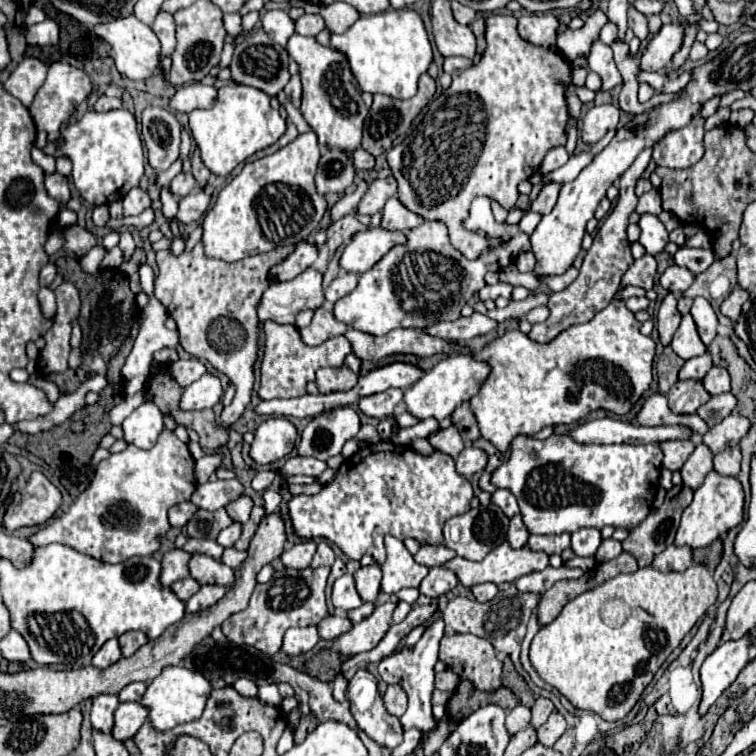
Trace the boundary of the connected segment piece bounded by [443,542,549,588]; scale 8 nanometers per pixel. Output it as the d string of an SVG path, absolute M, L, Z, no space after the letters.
M503 542L501 546L497 546L495 550L491 550L483 560L479 562L473 562L473 560L465 560L461 556L455 556L453 560L445 562L443 564L445 568L453 570L459 578L459 582L467 588L471 588L473 584L481 584L481 582L495 582L495 584L501 584L501 582L515 582L517 578L525 576L525 574L531 574L531 572L537 572L537 570L545 570L549 566L549 556L545 552L535 552L527 546L523 546L521 550L515 550L511 548L507 542Z

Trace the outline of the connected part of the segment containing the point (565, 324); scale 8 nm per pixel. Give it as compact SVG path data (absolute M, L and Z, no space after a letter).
M645 148L637 160L631 164L629 170L625 170L621 176L619 176L619 200L615 204L615 208L607 214L605 222L601 224L597 236L593 238L593 246L587 250L587 256L581 264L581 270L579 270L579 276L577 280L565 288L563 292L557 292L557 294L551 294L549 298L549 318L541 324L533 324L531 332L527 334L531 340L539 342L539 344L547 344L551 340L555 340L563 328L569 328L573 324L581 324L581 322L589 322L597 312L601 312L609 302L611 298L615 296L615 292L619 290L619 282L625 274L625 270L633 264L633 256L631 256L631 244L627 242L627 226L629 226L629 214L635 210L635 204L637 204L637 196L635 196L635 182L641 178L641 174L645 172L647 164L651 160L651 148Z

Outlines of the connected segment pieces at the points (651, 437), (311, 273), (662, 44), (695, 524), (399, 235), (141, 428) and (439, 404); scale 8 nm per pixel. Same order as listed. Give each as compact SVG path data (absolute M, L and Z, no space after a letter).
M601 418L583 422L577 428L573 428L569 434L579 444L659 444L663 440L675 440L675 438L691 438L689 428L685 426L635 426L625 424L621 420L613 418Z
M307 268L293 280L271 284L259 306L261 322L273 320L295 326L295 318L301 310L319 308L325 302L321 280L323 274L319 270Z
M667 24L647 40L647 48L641 54L639 68L645 72L661 72L665 64L671 62L673 54L679 50L683 38L681 24Z
M711 470L707 474L703 486L699 486L695 490L693 502L683 512L681 526L675 536L675 544L677 546L687 544L691 548L709 546L713 540L717 540L719 536L723 536L725 532L729 532L731 528L735 528L737 524L743 522L743 504L745 504L745 496L743 496L741 482L735 476L721 476L719 472Z
M369 228L357 232L343 250L341 268L353 274L363 274L371 270L393 246L405 242L407 238L403 232L387 232L383 228Z
M153 402L141 404L133 414L123 420L125 440L137 448L149 448L157 442L159 434L165 430L163 414Z
M449 354L445 360L441 360L439 364L435 364L421 380L417 380L407 392L405 392L405 404L407 404L407 410L419 418L419 420L425 420L425 418L437 418L437 420L443 420L447 416L451 416L451 412L471 400L479 388L483 386L483 382L489 378L491 374L491 366L483 360L477 360L469 354Z

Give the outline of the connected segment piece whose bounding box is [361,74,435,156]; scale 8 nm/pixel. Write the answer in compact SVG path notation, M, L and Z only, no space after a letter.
M423 74L419 78L419 90L413 98L409 100L395 100L395 98L389 98L389 96L383 96L383 94L375 94L373 96L373 106L369 110L369 116L365 120L365 128L363 128L363 142L361 142L361 148L367 150L369 154L373 156L379 156L383 152L387 152L393 142L399 138L399 136L405 136L413 118L429 104L429 100L433 98L435 94L435 80L429 76L429 74Z

